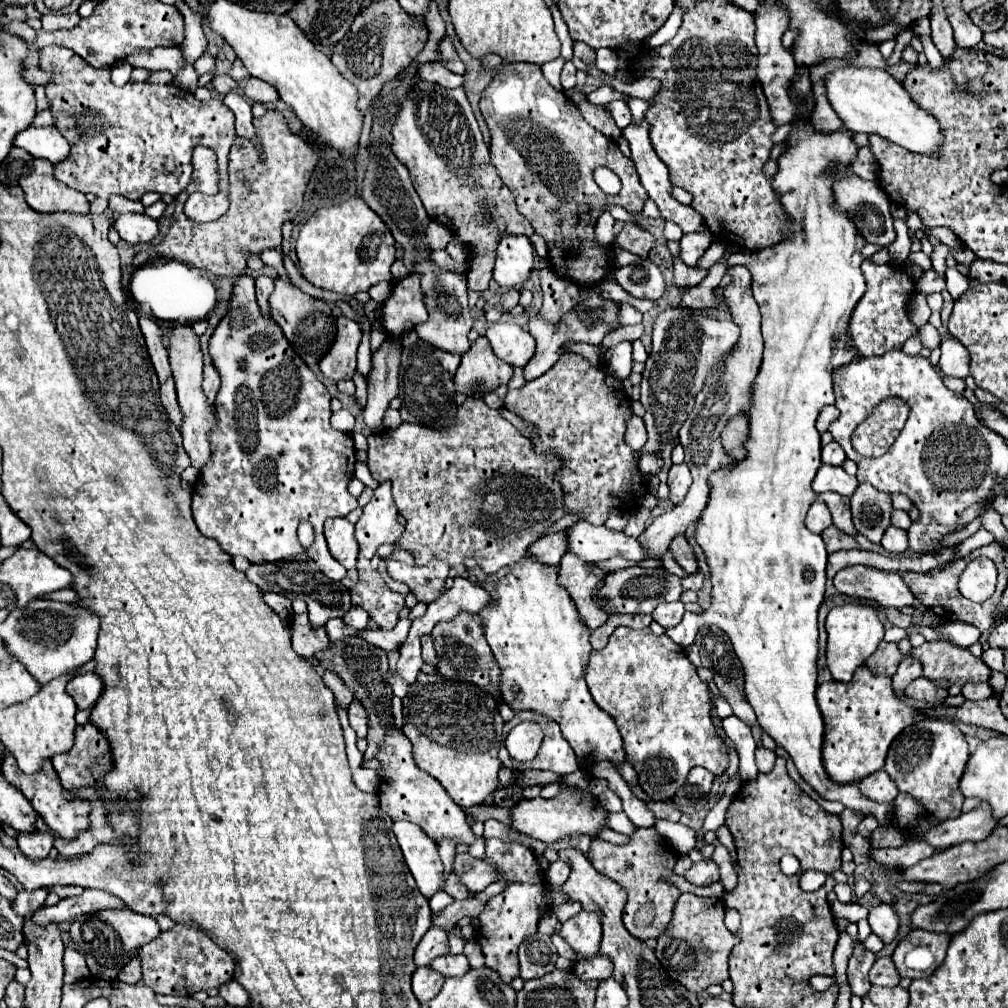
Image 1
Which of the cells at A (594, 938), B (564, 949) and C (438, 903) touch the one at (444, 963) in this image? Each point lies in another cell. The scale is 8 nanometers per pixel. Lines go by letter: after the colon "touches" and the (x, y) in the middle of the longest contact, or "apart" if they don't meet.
A: apart
B: apart
C: apart

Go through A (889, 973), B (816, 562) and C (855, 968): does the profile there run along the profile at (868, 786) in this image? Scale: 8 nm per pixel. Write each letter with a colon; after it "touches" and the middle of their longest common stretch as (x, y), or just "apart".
A: apart
B: touches (869, 796)
C: apart

